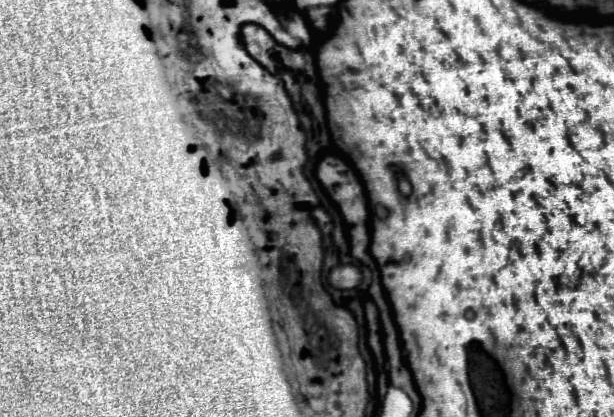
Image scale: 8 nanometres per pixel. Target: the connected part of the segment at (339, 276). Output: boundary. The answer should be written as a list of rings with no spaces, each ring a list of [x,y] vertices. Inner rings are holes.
[[[336,266],[328,274],[328,282],[338,290],[352,290],[360,282],[360,270],[356,266]]]

